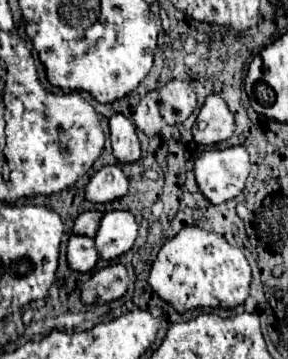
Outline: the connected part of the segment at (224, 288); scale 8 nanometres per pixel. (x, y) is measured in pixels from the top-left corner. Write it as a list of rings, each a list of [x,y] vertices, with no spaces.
[[[185,227],[161,247],[147,281],[163,301],[175,307],[177,313],[215,307],[235,309],[249,295],[251,267],[245,255],[237,247],[231,247],[221,235],[207,233],[199,227]]]

